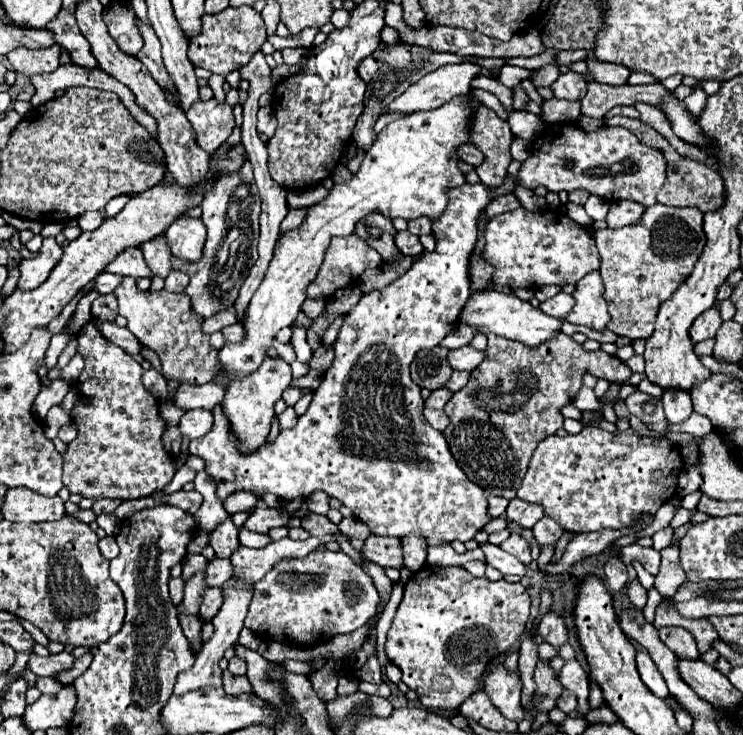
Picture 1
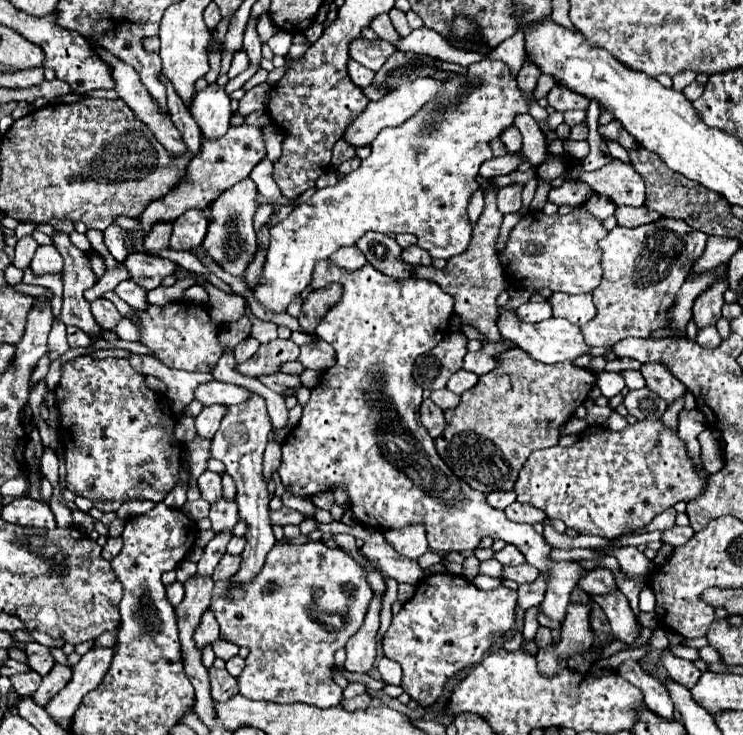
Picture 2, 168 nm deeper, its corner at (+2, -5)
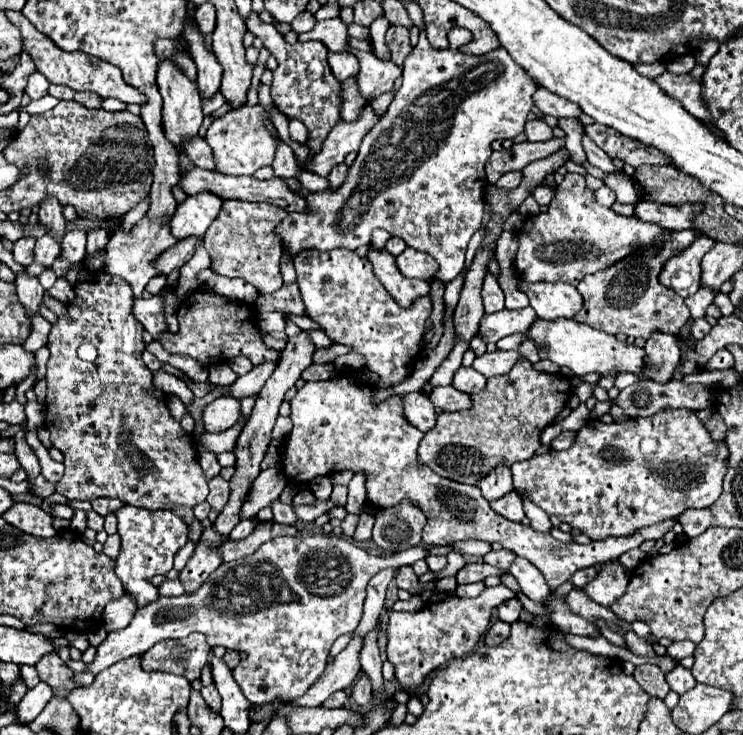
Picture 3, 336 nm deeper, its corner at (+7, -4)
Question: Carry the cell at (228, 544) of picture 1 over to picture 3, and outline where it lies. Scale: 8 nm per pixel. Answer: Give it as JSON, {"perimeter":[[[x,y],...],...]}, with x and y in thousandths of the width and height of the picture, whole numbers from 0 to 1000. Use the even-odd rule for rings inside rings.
{"perimeter":[[[297,648],[287,650],[281,656],[281,675],[279,675],[279,683],[284,686],[284,694],[297,697],[303,691],[303,686],[308,683],[308,672],[311,672],[308,656],[297,653]]]}

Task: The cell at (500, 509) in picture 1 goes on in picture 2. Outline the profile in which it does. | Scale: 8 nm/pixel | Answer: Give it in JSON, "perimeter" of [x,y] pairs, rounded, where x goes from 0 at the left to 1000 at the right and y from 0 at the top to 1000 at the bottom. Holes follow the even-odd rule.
{"perimeter":[[[670,668],[670,671],[657,671],[654,679],[657,679],[657,687],[662,687],[665,693],[681,693],[684,687],[689,687],[694,682],[694,671],[692,668],[689,671]]]}

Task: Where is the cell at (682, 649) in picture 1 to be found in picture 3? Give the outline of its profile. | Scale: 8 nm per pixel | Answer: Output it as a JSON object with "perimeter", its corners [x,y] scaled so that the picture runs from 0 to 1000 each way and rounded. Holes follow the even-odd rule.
{"perimeter":[[[917,903],[908,906],[895,922],[898,922],[903,939],[908,939],[911,944],[922,944],[925,939],[930,939],[930,936],[938,931],[938,928],[933,925],[930,912],[927,912],[927,909],[919,909]]]}

